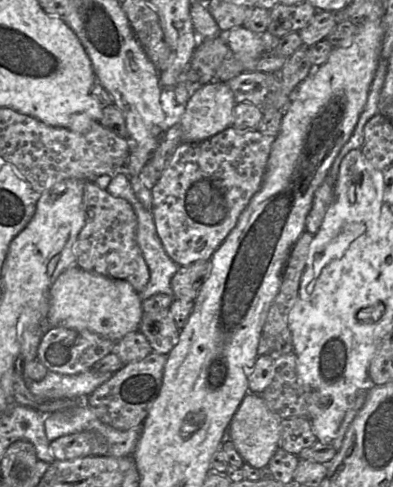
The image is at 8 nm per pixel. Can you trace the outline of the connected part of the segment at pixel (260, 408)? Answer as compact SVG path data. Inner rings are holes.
M248 393L235 412L230 424L230 440L244 463L260 470L280 447L280 422L278 417L259 394Z

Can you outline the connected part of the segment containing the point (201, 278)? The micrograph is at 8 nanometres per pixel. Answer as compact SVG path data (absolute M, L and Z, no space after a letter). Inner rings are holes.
M209 261L179 267L171 280L173 299L194 301L209 272Z

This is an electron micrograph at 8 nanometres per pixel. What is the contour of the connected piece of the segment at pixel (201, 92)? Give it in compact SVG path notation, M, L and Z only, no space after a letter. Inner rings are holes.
M213 81L194 87L189 100L181 108L181 116L178 119L182 129L181 142L201 142L230 127L235 104L233 92L226 83Z

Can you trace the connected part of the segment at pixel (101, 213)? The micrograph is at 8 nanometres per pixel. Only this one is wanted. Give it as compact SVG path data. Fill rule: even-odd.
M93 181L85 182L83 200L86 221L74 246L75 266L110 278L125 280L136 292L142 292L148 284L150 273L137 244L137 219L131 205L100 189Z

